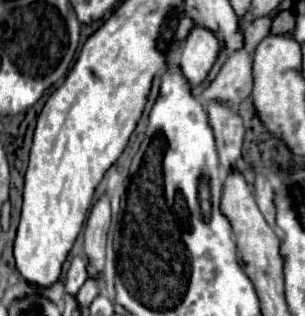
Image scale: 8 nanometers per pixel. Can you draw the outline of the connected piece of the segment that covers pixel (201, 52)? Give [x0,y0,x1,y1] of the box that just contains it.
[179,27,219,85]

